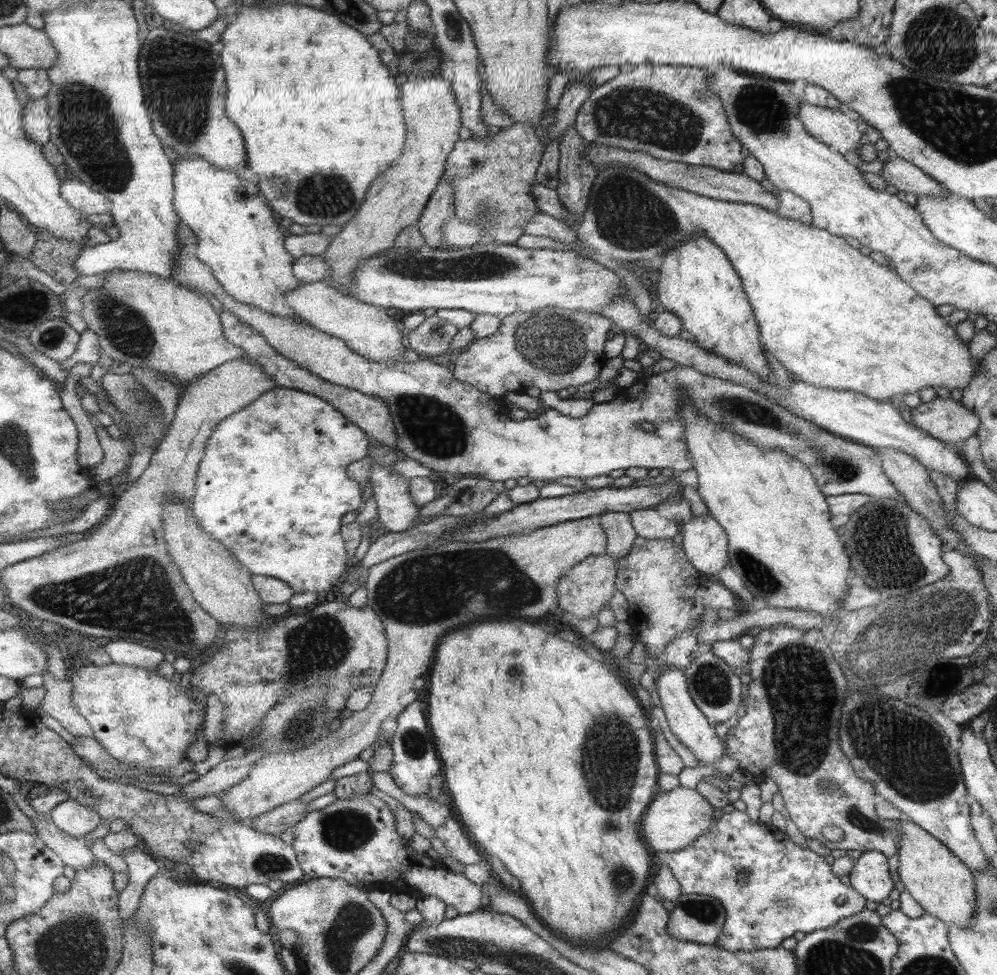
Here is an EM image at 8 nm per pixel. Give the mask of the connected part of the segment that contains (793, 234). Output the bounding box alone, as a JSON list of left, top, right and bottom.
[512,164,981,402]

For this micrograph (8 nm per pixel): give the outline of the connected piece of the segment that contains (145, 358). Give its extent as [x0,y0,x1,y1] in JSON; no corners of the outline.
[81,270,247,384]

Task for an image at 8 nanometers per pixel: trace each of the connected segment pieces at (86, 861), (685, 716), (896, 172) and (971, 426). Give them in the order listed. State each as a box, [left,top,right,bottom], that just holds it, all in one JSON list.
[[33,819,96,871],[654,665,726,765],[880,153,947,198],[910,398,980,446]]

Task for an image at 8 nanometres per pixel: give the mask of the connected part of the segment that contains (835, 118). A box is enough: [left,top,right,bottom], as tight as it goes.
[798,101,862,157]

